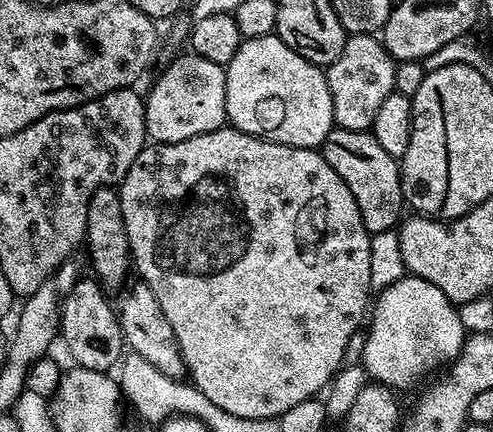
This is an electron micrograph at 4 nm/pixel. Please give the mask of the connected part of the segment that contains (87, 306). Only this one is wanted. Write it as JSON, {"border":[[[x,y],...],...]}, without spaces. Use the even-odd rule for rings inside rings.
{"border":[[[80,279],[62,298],[59,318],[61,341],[67,344],[76,366],[107,373],[120,364],[125,353],[125,338],[116,306],[107,298],[108,290],[98,280],[90,280]]]}

